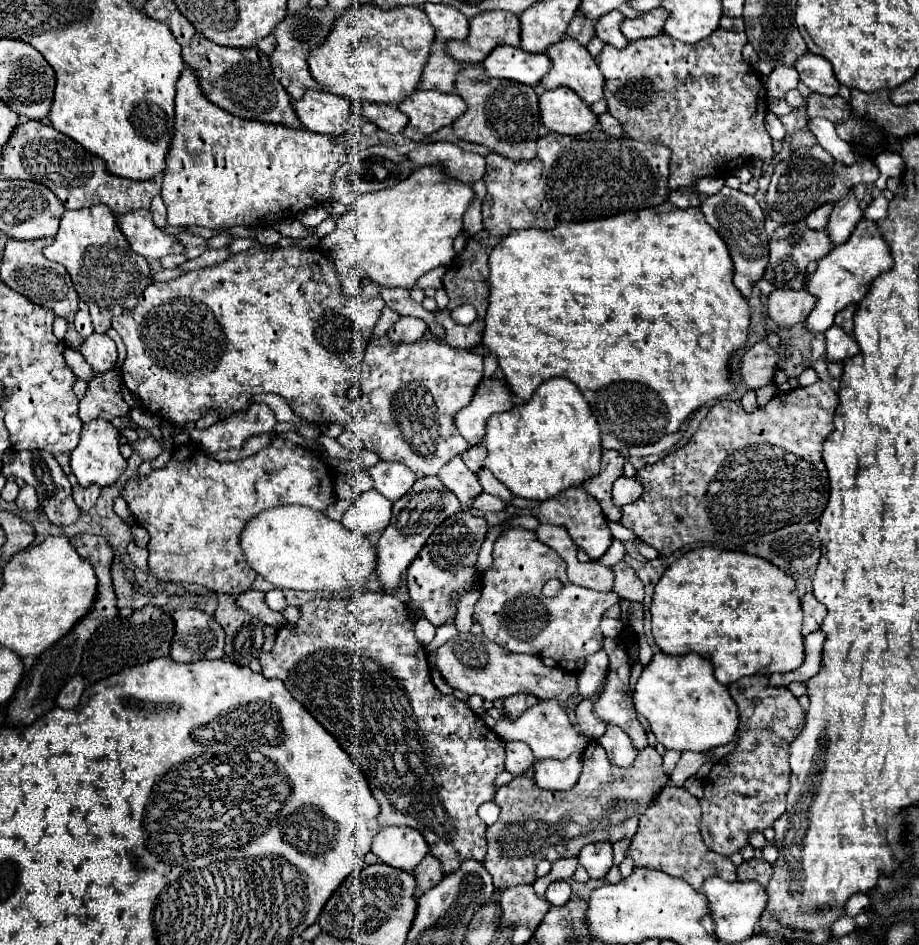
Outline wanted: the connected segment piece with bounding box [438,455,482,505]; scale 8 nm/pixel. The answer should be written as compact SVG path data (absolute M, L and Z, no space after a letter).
M460 455L452 457L452 461L448 461L448 465L442 467L438 477L460 499L462 505L468 505L482 491L478 479L468 471L468 467L462 463Z

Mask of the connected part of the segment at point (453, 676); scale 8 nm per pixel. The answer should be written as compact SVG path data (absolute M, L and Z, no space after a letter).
M460 633L456 639L436 649L436 667L440 663L440 673L446 683L454 689L462 689L468 695L480 695L482 699L496 701L506 699L514 693L532 693L540 701L556 699L562 709L576 695L576 673L568 673L560 667L546 667L536 655L516 655L508 653L500 645L494 645L484 635Z

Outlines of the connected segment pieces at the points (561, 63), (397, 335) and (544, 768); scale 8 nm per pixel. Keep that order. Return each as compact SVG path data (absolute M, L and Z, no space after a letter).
M564 37L556 45L550 45L546 53L554 65L540 81L544 89L570 87L588 105L604 97L604 77L586 47L582 47L578 41L572 41L570 37Z
M400 317L396 325L392 325L388 329L388 339L392 343L414 343L418 341L426 331L426 323L422 319L416 317Z
M574 753L564 761L546 759L546 761L536 761L532 765L536 785L540 785L540 789L550 789L550 791L572 789L580 777L580 769L582 769L580 753Z

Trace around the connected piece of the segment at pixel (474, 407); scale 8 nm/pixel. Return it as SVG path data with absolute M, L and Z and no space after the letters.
M494 377L488 381L482 379L470 405L456 413L456 427L470 447L480 445L484 441L488 417L494 413L508 411L510 407L512 407L510 389L504 383L496 381Z

